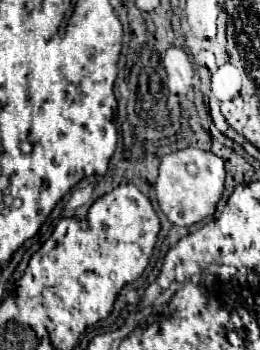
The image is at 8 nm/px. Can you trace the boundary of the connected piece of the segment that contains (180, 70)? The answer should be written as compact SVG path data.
M168 48L162 56L162 62L168 74L166 78L168 90L174 94L186 94L192 86L192 76L194 76L194 68L186 52L180 48Z

